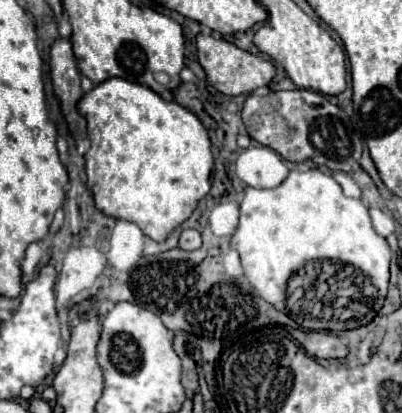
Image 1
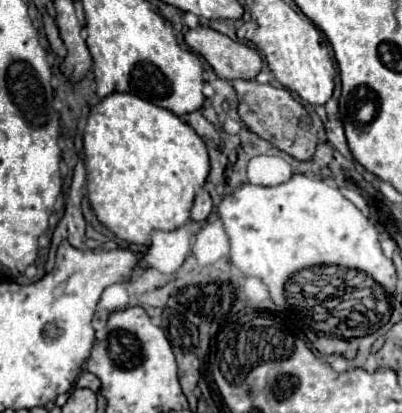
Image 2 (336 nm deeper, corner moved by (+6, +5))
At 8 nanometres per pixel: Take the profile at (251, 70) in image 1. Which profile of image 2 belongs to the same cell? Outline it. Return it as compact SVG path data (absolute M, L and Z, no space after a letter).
M197 27L187 31L185 43L191 51L207 59L207 63L221 79L255 79L263 65L255 49L233 41L211 27Z

